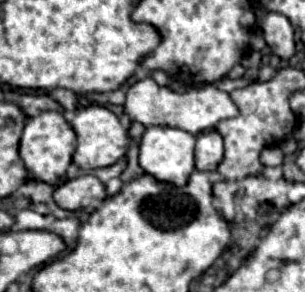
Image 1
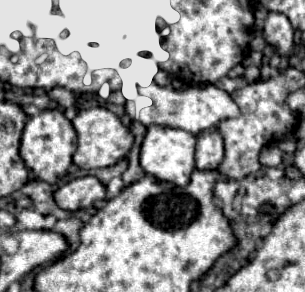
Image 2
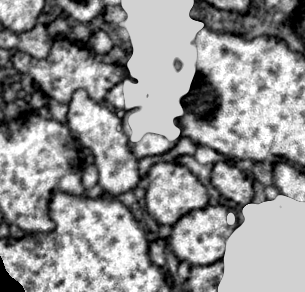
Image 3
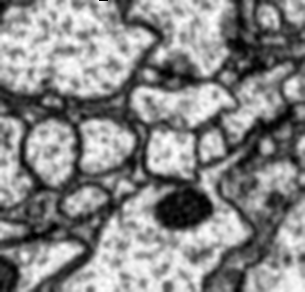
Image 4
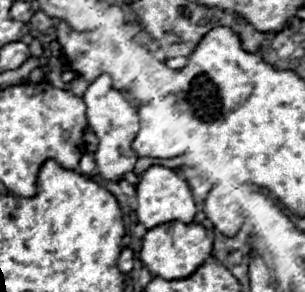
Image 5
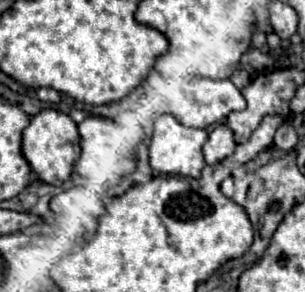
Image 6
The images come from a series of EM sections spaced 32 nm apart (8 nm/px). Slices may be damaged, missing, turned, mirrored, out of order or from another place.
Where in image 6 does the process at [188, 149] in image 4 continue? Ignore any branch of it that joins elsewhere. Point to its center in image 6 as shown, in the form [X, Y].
[177, 150]

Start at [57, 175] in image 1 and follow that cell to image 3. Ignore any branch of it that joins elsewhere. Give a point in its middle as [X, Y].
[203, 235]

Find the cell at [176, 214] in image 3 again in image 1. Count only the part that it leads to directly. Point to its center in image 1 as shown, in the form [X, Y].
[101, 140]

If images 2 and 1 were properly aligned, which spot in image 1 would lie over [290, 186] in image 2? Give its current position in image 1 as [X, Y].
[290, 186]

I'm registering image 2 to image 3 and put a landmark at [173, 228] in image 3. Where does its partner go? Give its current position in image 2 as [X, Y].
[72, 121]

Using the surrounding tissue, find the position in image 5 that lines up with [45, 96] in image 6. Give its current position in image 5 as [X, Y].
[127, 264]

